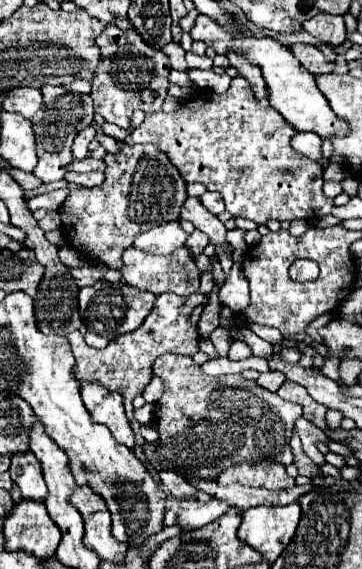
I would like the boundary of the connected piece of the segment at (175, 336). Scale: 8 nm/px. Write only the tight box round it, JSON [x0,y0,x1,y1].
[67,292,205,400]

